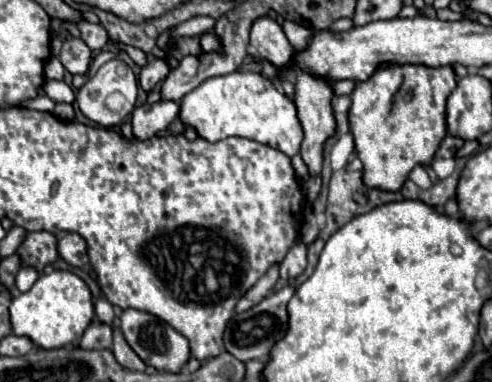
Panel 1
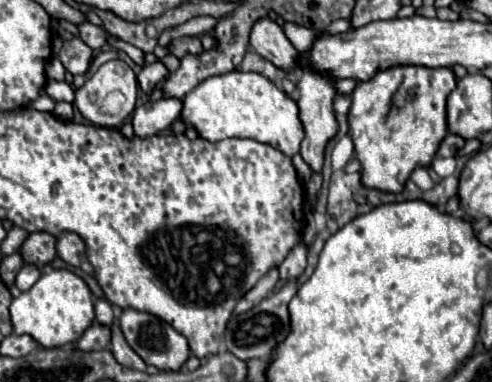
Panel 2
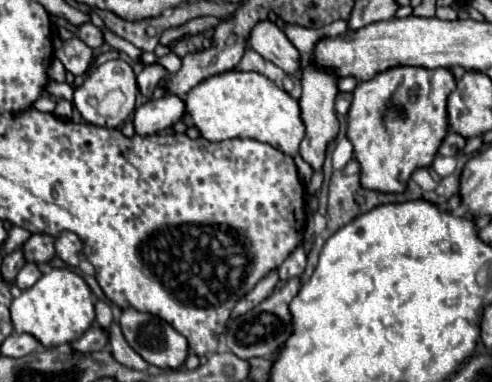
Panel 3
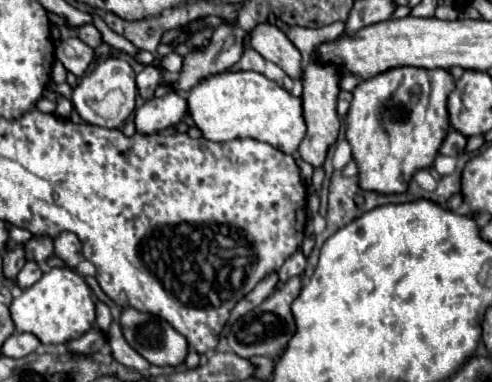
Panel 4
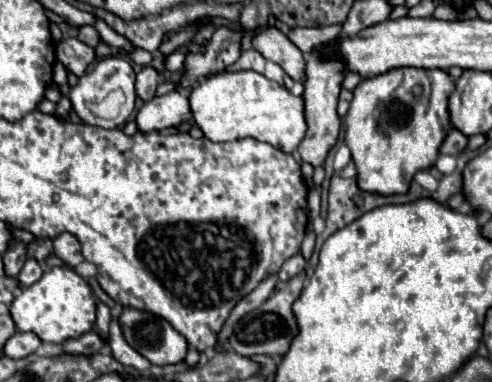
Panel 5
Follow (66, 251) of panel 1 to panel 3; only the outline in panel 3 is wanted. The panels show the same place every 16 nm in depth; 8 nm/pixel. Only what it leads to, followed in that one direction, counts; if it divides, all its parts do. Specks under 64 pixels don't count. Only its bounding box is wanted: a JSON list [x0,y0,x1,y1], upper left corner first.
[54,232,84,266]

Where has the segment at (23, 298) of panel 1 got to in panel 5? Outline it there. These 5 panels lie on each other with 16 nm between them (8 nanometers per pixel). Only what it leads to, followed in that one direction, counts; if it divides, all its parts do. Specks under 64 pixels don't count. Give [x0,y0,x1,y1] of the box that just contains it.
[12,266,96,344]

